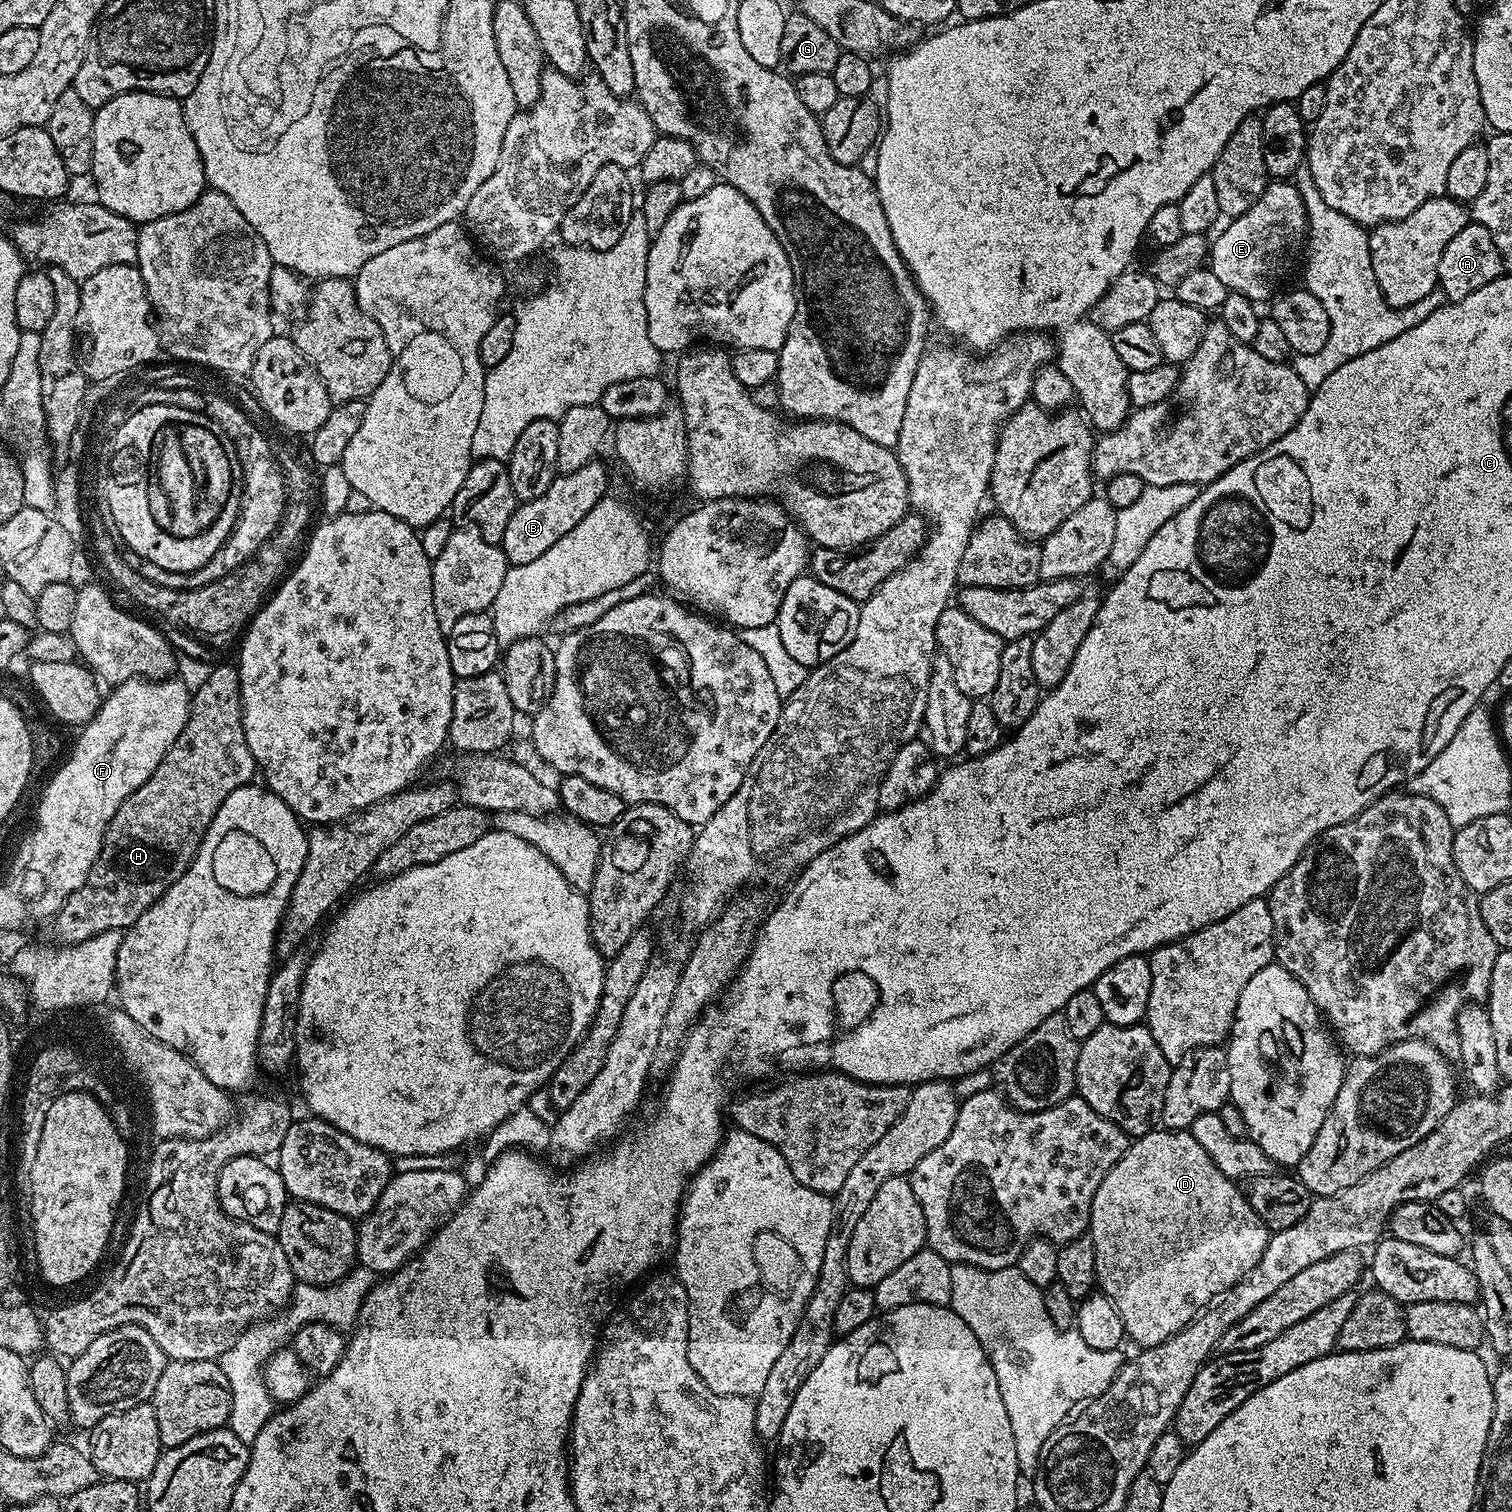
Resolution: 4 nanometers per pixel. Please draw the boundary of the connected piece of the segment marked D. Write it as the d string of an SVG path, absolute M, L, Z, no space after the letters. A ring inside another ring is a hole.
M1153 1130L1144 1136L1135 1137L1122 1154L1122 1158L1106 1174L1106 1178L1102 1178L1102 1186L1098 1186L1098 1194L1094 1194L1090 1225L1096 1259L1096 1282L1099 1291L1108 1296L1110 1302L1114 1302L1118 1318L1122 1318L1124 1335L1129 1341L1133 1340L1136 1343L1137 1349L1158 1346L1158 1342L1166 1342L1166 1338L1178 1334L1178 1330L1182 1330L1191 1320L1195 1320L1216 1297L1230 1290L1230 1286L1234 1286L1243 1276L1247 1276L1250 1270L1254 1270L1254 1266L1258 1266L1262 1250L1266 1250L1270 1233L1262 1218L1254 1214L1247 1195L1236 1188L1239 1188L1237 1181L1230 1180L1226 1174L1218 1170L1218 1166L1214 1166L1210 1154L1206 1154L1206 1150L1198 1146L1198 1142L1188 1130Z

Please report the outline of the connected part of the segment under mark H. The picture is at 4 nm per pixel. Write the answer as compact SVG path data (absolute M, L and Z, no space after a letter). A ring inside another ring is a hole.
M219 664L201 682L200 689L191 693L192 709L186 726L182 734L178 734L174 746L170 746L158 770L154 770L154 774L150 774L150 778L146 778L146 782L142 782L142 786L138 786L138 790L134 790L134 794L130 794L130 798L118 806L118 814L110 818L102 850L86 882L82 882L82 886L78 886L78 890L74 890L74 894L70 894L70 898L66 898L66 902L57 910L54 925L65 945L84 942L103 931L126 930L138 922L138 918L142 918L142 914L146 914L146 910L150 910L150 906L154 906L154 902L166 894L168 887L182 878L196 856L214 814L218 814L218 806L222 806L222 802L226 802L234 790L253 783L258 769L255 758L250 754L250 746L246 746L246 734L242 730L240 670L233 665L231 668L228 664Z

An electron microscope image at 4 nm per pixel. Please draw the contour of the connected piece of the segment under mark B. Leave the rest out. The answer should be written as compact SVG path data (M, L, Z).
M599 459L590 461L573 472L558 474L554 482L550 482L550 490L533 500L517 503L514 514L510 514L510 522L506 522L506 534L502 534L499 545L506 554L509 565L534 562L541 554L546 554L558 538L570 534L598 502L605 499L608 488L608 472L600 465Z

